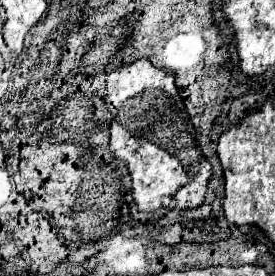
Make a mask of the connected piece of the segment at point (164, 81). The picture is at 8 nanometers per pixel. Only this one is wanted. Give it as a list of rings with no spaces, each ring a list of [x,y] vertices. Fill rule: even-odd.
[[[143,57],[127,67],[111,71],[105,81],[105,91],[107,93],[103,97],[103,103],[113,117],[109,123],[109,151],[115,155],[115,159],[125,161],[133,181],[131,195],[139,211],[157,211],[161,207],[185,211],[203,205],[207,183],[213,175],[213,165],[201,153],[201,147],[193,137],[195,127],[175,85],[175,75],[157,69],[147,57]]]

